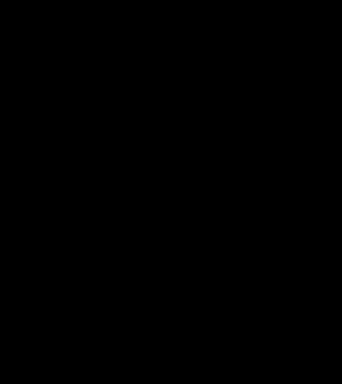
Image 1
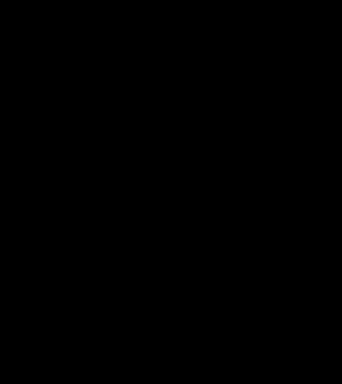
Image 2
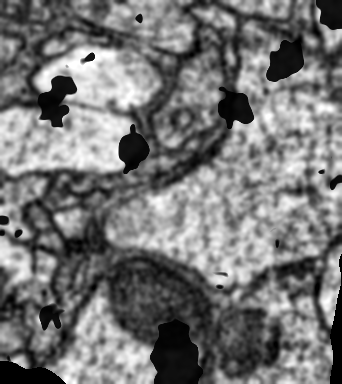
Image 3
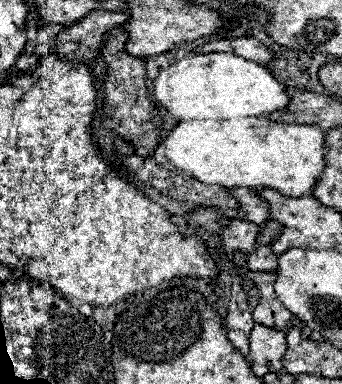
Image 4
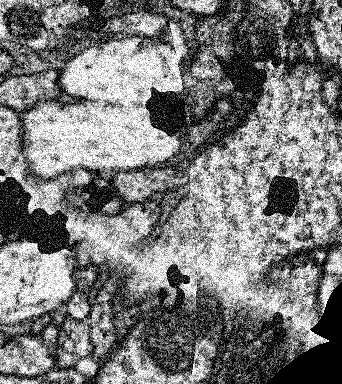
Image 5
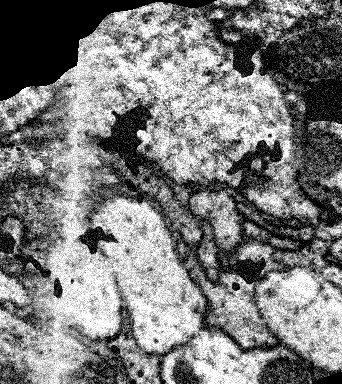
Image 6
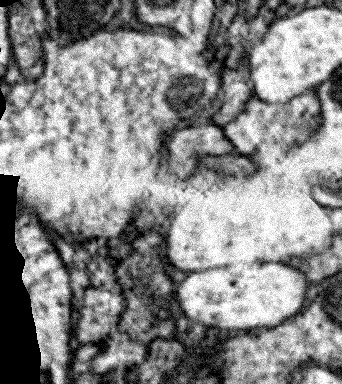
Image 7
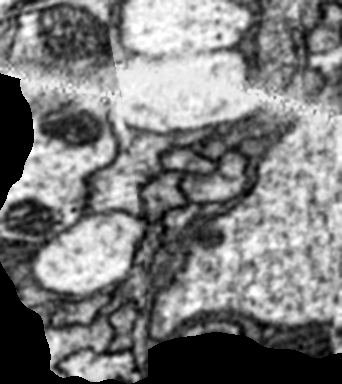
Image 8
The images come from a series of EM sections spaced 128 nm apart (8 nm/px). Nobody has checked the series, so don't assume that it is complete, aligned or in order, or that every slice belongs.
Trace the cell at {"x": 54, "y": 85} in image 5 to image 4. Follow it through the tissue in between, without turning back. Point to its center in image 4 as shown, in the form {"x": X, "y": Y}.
{"x": 305, "y": 108}

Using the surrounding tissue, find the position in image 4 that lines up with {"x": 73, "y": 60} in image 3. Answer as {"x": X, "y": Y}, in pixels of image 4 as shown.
{"x": 264, "y": 75}

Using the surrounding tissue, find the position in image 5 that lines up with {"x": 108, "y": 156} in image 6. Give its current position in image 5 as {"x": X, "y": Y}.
{"x": 237, "y": 118}

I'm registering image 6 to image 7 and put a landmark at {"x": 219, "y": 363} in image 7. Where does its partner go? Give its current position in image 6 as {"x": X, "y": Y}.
{"x": 3, "y": 276}

